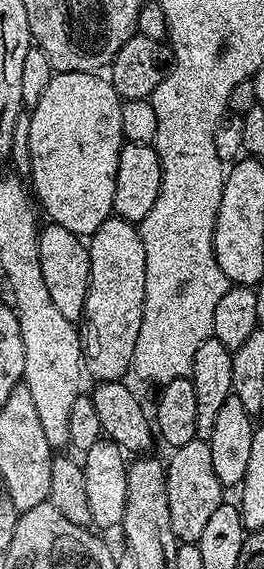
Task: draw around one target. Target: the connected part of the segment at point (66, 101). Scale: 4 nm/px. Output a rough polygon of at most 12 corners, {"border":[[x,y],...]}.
{"border":[[55,72],[30,109],[29,188],[90,238],[113,212],[121,97]]}

